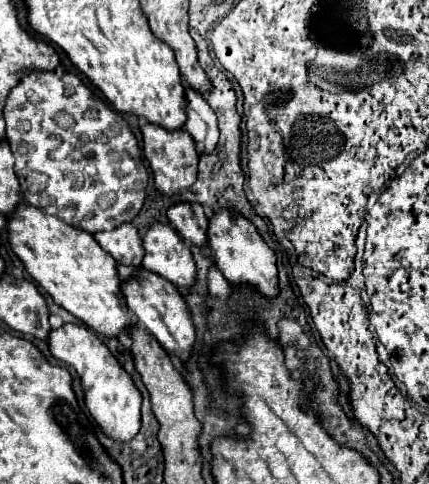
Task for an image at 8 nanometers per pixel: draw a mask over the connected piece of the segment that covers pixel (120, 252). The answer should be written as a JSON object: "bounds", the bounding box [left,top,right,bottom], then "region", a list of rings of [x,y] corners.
{"bounds":[93,225,143,267],"region":[[[119,225],[113,231],[99,231],[93,235],[95,241],[101,245],[103,251],[107,251],[117,263],[139,267],[143,261],[143,247],[139,231],[131,225]]]}

